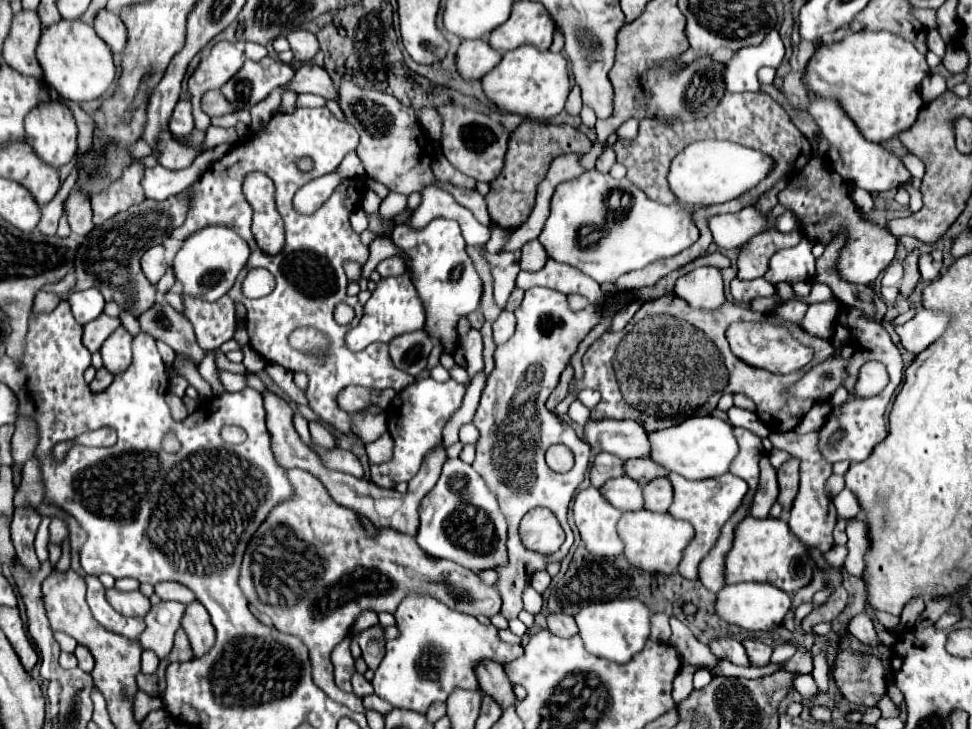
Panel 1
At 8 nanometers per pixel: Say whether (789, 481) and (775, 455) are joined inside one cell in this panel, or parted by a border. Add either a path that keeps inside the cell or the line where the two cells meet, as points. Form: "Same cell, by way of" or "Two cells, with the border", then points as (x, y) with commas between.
Two cells, with the border (777, 470), (780, 467), (782, 467), (784, 463), (791, 461), (793, 458)

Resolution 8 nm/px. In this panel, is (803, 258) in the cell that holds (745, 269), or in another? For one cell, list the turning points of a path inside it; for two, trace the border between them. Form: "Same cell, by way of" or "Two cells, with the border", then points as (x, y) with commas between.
Two cells, with the border (763, 277), (769, 269), (772, 255), (779, 250), (795, 247), (803, 237)

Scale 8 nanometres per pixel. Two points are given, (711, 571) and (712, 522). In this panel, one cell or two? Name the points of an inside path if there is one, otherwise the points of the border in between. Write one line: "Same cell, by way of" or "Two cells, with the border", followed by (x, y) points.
Two cells, with the border (700, 580), (699, 566), (701, 562), (717, 545), (725, 524), (733, 518), (739, 506), (742, 505)

